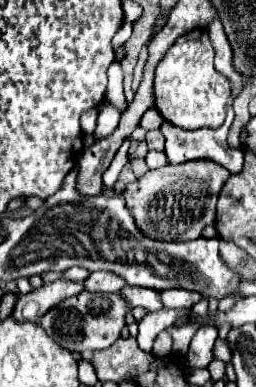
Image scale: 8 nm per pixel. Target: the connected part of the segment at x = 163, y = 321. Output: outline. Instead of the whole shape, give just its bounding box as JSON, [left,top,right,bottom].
[138,309,190,351]

